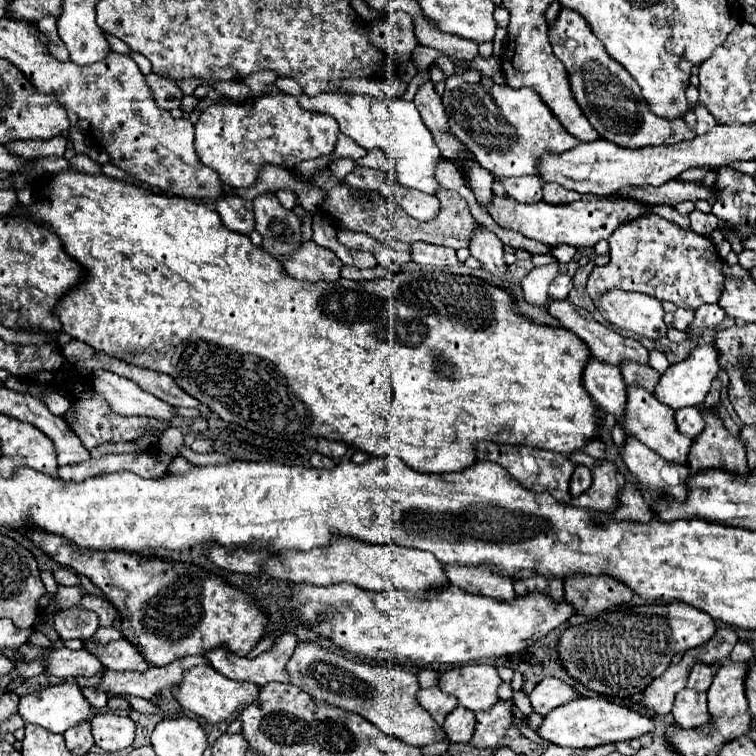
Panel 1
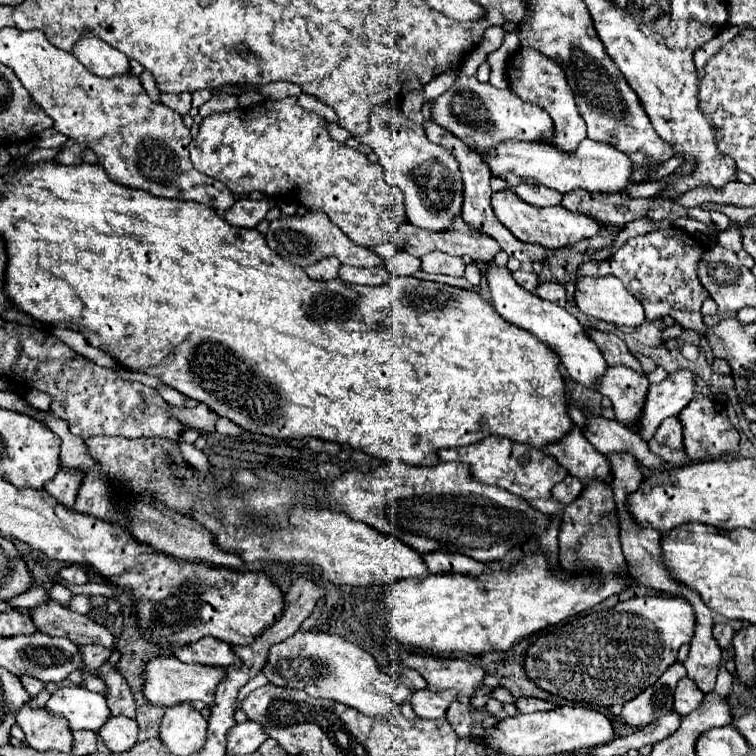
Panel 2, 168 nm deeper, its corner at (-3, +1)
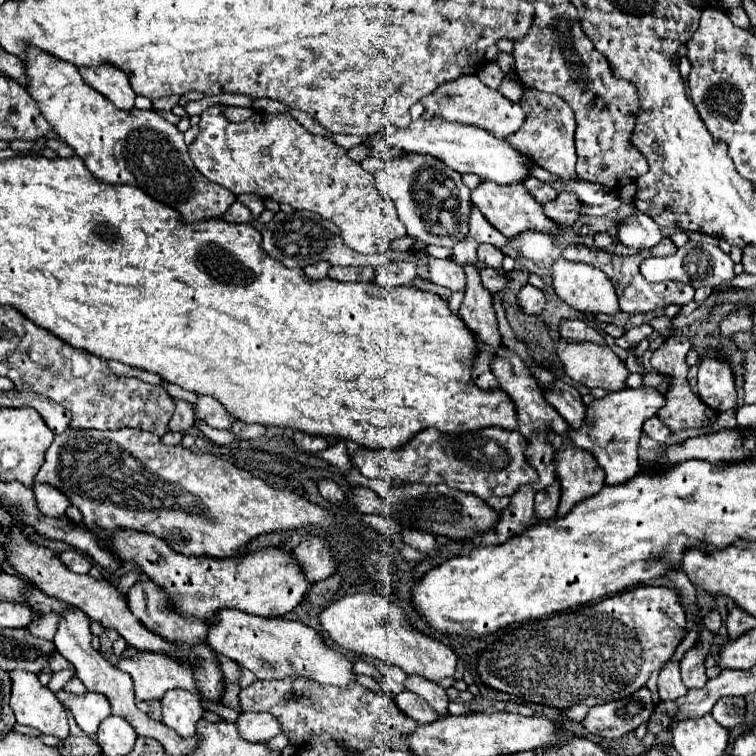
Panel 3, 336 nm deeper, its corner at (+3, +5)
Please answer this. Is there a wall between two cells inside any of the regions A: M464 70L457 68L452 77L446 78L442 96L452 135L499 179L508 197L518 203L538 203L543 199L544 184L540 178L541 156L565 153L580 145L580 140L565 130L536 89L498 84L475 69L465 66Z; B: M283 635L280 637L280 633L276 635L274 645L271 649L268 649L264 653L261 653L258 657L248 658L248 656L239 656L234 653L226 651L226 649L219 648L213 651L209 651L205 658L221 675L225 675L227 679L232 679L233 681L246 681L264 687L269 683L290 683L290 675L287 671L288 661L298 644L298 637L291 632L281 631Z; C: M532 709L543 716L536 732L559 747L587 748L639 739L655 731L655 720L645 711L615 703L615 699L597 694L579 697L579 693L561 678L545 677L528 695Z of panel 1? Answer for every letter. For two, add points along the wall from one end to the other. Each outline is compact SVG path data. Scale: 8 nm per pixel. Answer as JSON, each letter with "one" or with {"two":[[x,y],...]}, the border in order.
{"A":{"two":[[539,176],[521,175],[500,176],[497,178]]},"B":"one","C":{"two":[[578,697],[565,704],[559,704],[551,712],[543,716]]}}

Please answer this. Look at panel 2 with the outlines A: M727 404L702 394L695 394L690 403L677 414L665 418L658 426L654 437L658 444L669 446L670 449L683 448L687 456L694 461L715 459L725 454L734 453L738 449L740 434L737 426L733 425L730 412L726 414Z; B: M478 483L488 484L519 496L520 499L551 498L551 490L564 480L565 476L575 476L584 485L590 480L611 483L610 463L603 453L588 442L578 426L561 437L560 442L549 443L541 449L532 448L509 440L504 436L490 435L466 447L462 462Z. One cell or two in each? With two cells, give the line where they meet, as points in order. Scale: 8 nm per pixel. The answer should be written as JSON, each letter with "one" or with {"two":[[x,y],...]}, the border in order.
{"A":{"two":[[677,416],[681,428],[683,447]]},"B":{"two":[[540,449],[551,455],[569,474]]}}

